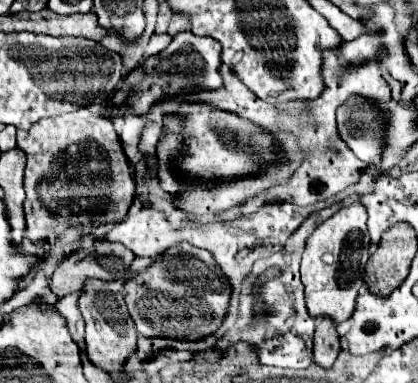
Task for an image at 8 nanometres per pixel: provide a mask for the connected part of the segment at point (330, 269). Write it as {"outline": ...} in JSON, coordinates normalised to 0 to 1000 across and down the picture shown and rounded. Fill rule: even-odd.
{"outline":[[[844,527],[763,585],[734,621],[720,679],[720,736],[730,742],[734,809],[744,825],[792,825],[801,841],[821,841],[849,809],[849,783],[859,752],[868,747],[873,684],[883,674],[888,637],[873,580],[878,543],[864,527]]]}

